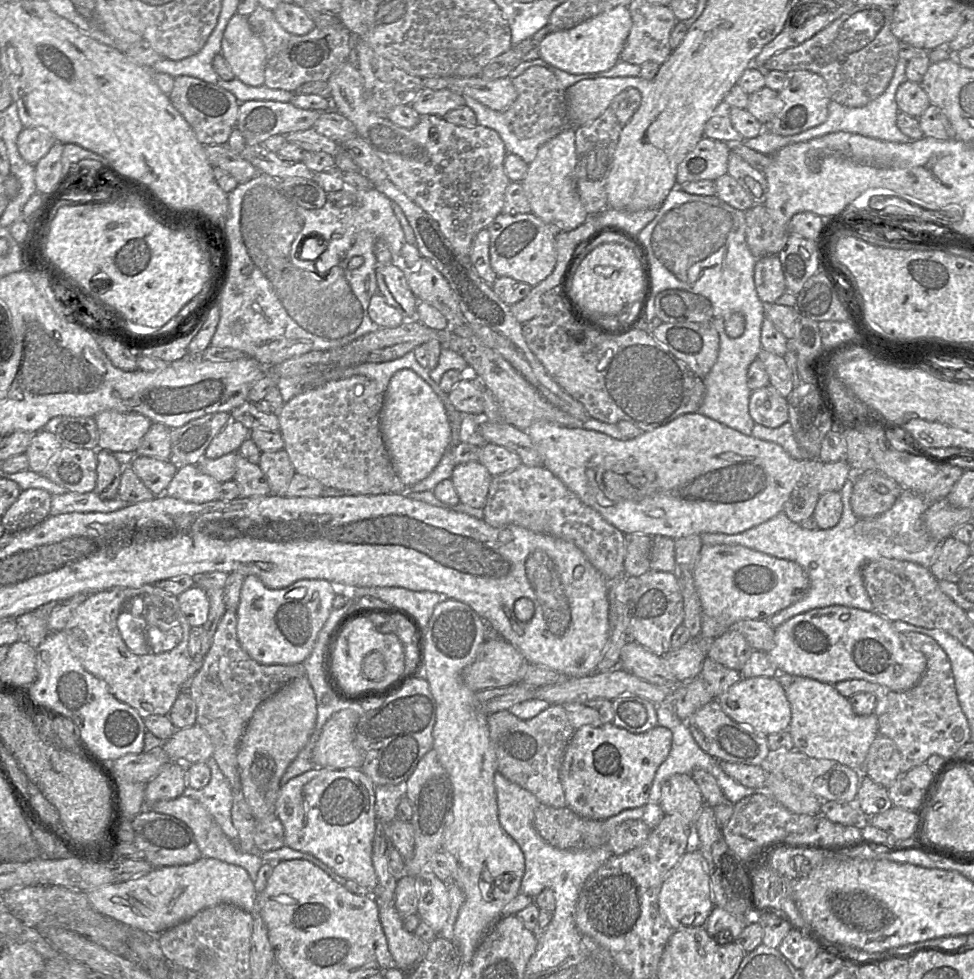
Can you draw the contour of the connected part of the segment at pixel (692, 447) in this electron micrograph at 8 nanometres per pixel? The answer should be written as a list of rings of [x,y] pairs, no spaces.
[[[698,412],[683,414],[664,426],[643,432],[638,437],[627,440],[614,439],[606,434],[583,428],[568,428],[548,421],[534,422],[526,432],[542,456],[543,466],[559,478],[583,503],[599,512],[607,522],[624,534],[664,536],[673,540],[703,533],[738,534],[758,526],[782,512],[785,502],[796,486],[813,486],[820,495],[830,491],[840,492],[845,481],[853,475],[853,471],[846,461],[824,463],[819,459],[796,460],[776,443],[760,440],[751,435],[746,436]]]

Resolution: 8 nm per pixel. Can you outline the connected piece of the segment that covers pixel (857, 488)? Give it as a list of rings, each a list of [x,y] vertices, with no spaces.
[[[878,470],[857,474],[850,498],[853,513],[857,517],[876,517],[889,510],[903,488]]]

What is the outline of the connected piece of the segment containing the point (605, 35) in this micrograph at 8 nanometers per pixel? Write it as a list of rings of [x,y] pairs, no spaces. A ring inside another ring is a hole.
[[[617,6],[571,29],[548,33],[538,45],[539,55],[547,63],[570,74],[607,71],[620,59],[631,26],[629,8]]]

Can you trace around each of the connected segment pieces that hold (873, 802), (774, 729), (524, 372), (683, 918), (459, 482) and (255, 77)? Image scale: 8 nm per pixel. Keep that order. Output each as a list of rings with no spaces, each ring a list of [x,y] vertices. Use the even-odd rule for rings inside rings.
[[[862,775],[860,779],[856,800],[866,816],[874,816],[893,807],[887,788],[874,782],[867,775]]]
[[[774,677],[742,678],[715,700],[732,720],[758,734],[769,736],[789,729],[791,707],[784,687]]]
[[[389,179],[373,182],[372,186],[401,207],[414,231],[415,245],[421,256],[429,259],[447,280],[474,335],[483,344],[508,361],[548,402],[582,422],[587,421],[589,415],[585,408],[550,377],[543,365],[534,356],[524,339],[522,324],[514,317],[511,306],[504,303],[494,293],[491,285],[480,278],[470,261],[470,257],[458,253],[442,233],[438,223],[421,207],[411,201]]]
[[[698,849],[687,851],[662,883],[658,906],[668,924],[674,930],[703,927],[711,912],[711,889],[705,859]]]
[[[479,461],[456,465],[450,477],[460,502],[473,508],[485,506],[492,475]]]
[[[235,13],[230,18],[222,37],[221,55],[236,79],[248,86],[264,85],[265,46],[252,30],[247,16]]]

